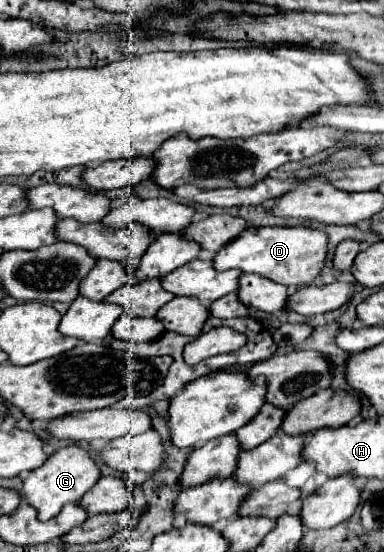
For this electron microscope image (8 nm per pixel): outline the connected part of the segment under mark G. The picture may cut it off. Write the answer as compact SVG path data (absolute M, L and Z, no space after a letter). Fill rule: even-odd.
M65 446L61 450L57 450L55 454L49 456L49 460L39 466L37 470L31 470L29 476L23 480L23 490L21 494L25 496L25 500L29 504L33 504L39 512L39 520L49 520L53 516L59 514L59 510L67 504L67 502L79 502L81 496L91 490L91 486L95 486L97 478L101 476L99 466L95 464L95 460L91 458L91 454L77 446Z

